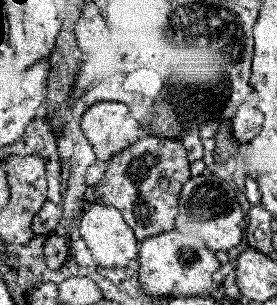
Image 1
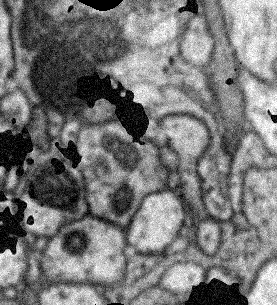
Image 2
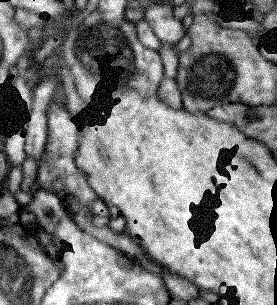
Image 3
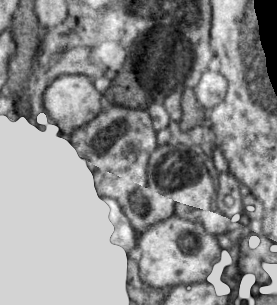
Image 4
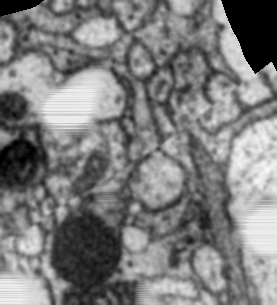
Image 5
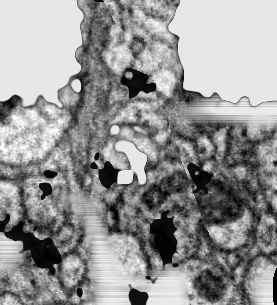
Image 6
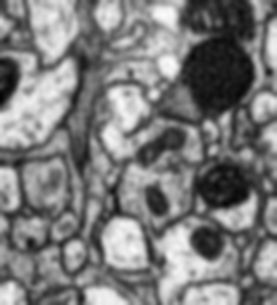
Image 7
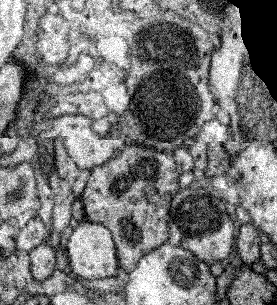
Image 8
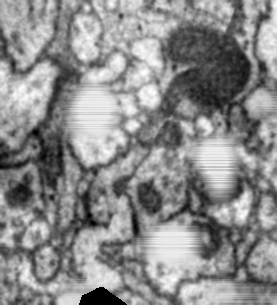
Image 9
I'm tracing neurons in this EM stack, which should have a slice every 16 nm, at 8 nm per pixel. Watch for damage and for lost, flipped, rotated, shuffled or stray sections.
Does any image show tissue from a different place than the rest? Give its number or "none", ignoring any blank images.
3

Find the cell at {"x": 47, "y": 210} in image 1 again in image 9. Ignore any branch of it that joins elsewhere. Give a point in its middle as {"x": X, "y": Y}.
{"x": 39, "y": 233}

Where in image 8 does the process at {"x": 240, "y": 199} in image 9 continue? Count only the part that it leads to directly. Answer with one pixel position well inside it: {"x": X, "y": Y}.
{"x": 199, "y": 222}

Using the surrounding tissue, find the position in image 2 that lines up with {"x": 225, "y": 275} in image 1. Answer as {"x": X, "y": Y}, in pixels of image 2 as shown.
{"x": 38, "y": 261}

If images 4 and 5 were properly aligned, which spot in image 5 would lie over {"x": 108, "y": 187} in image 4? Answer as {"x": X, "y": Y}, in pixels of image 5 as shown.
{"x": 108, "y": 131}

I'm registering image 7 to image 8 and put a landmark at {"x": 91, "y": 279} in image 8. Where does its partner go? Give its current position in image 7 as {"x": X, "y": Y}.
{"x": 122, "y": 271}

